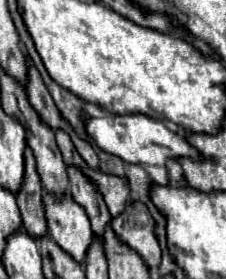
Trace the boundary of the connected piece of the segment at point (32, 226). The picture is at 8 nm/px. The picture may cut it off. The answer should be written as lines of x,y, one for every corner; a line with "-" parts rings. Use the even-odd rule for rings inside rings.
26,148
26,174
22,190
16,194
16,202
22,212
22,222
28,234
32,234
32,238
42,238
44,234
48,234
44,202
42,202
42,186
30,148

